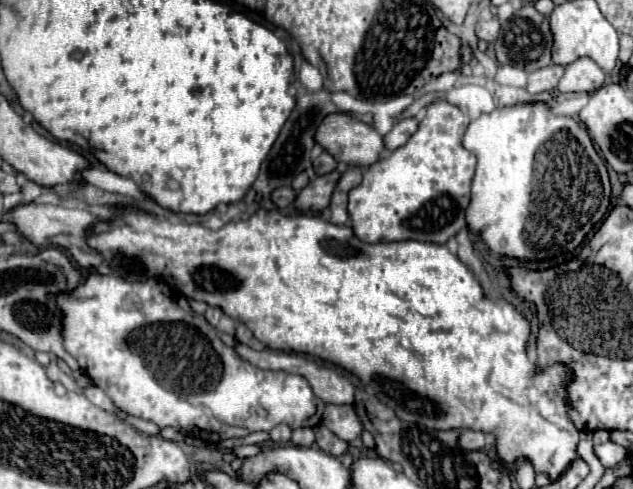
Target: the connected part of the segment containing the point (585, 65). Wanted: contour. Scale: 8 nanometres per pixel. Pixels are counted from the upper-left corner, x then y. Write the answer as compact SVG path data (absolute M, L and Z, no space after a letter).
M581 57L565 67L565 75L561 77L557 89L559 91L597 91L603 85L603 81L605 81L605 73L601 71L601 67L595 61Z

